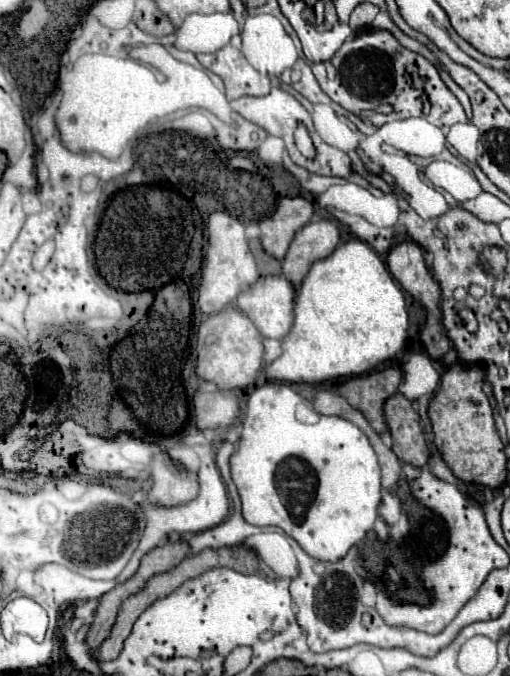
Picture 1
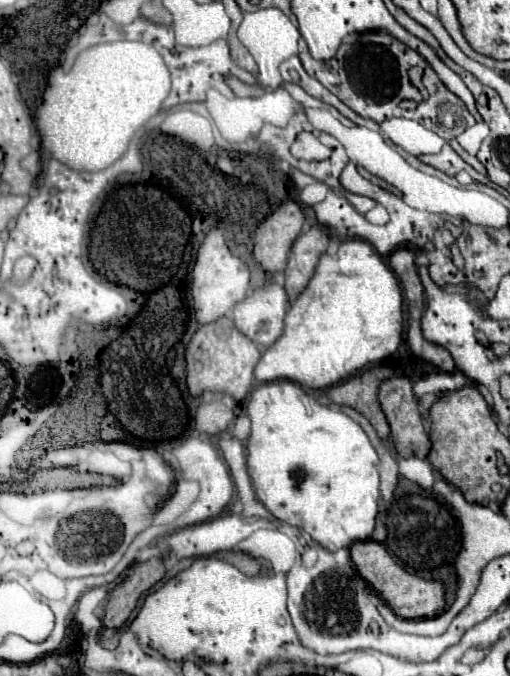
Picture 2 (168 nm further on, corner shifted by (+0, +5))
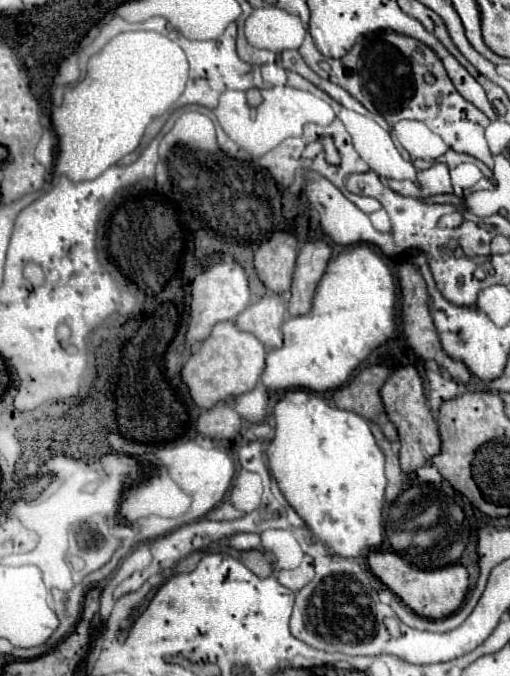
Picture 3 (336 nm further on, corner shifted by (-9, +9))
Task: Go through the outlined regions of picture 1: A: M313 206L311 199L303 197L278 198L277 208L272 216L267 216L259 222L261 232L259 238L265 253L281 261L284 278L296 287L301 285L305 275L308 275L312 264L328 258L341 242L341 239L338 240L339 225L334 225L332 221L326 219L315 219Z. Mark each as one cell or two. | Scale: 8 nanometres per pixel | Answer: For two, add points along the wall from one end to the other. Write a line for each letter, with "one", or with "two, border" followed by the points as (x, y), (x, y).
A: two, border (314, 220), (305, 224), (293, 236), (281, 262)

